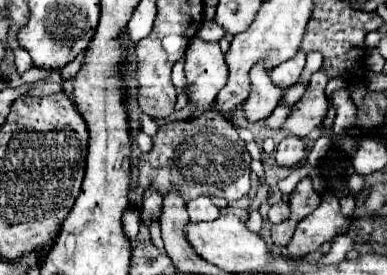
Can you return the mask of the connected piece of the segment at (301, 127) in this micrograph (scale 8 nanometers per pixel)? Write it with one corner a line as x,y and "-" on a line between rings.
325,70
315,72
303,98
293,104
285,124
281,128
285,128
297,136
307,136
313,128
317,128
323,122
323,118
327,114
327,106
329,106
325,94
323,94
325,86
327,86

